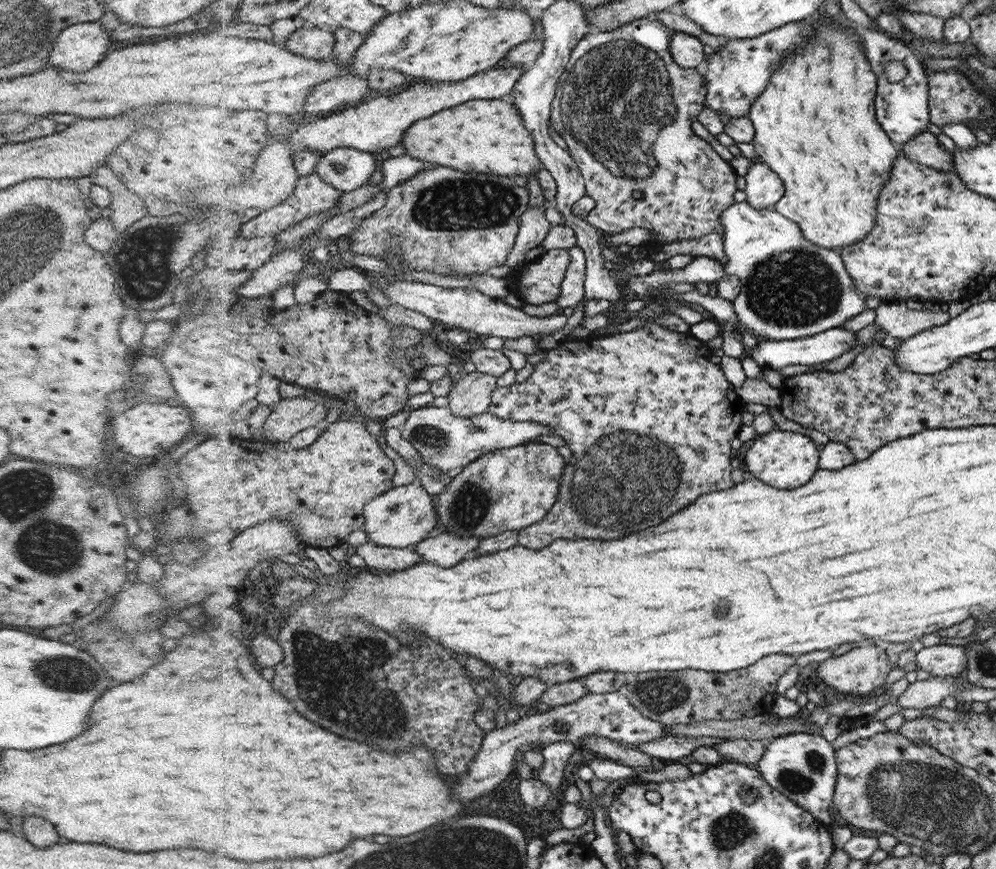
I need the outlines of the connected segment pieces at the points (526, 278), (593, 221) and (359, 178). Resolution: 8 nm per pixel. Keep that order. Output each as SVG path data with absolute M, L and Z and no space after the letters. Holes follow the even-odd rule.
M556 248L555 250L546 251L546 254L540 256L540 258L536 258L536 260L532 262L525 262L524 264L520 264L520 266L513 269L513 279L510 281L509 277L507 277L507 282L509 283L509 293L514 293L514 295L520 295L524 302L526 302L527 306L540 306L545 303L557 302L559 297L561 296L561 284L564 280L566 272L571 267L572 263L569 258L568 250L562 248Z
M644 17L633 20L630 24L622 26L614 31L593 32L586 34L581 38L581 42L573 48L569 64L557 84L557 96L552 102L552 124L555 131L562 136L568 146L570 156L581 169L582 176L585 179L586 194L597 201L596 206L584 218L587 224L599 230L604 237L611 238L614 235L621 234L624 230L632 228L644 228L650 230L652 234L652 246L664 246L672 242L684 242L684 240L698 240L708 234L718 234L724 240L724 225L721 222L721 215L728 207L734 204L734 194L736 194L736 174L730 166L730 162L721 158L712 145L704 139L698 137L692 131L691 124L697 120L701 110L706 107L705 100L708 98L708 89L706 82L695 68L682 68L674 60L671 52L671 37L673 30L662 24L653 17ZM639 190L642 193L641 198L631 197L631 191Z
M341 148L325 153L319 161L317 172L332 186L352 192L368 184L380 167L374 153Z

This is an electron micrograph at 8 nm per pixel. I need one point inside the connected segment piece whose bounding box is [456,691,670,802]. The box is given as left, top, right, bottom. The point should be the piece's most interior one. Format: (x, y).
(611, 715)

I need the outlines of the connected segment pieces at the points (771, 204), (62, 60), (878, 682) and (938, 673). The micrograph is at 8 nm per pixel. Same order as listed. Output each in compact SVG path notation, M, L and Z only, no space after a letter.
M758 159L751 163L744 178L747 202L756 209L775 208L785 194L779 174Z
M100 19L67 27L48 53L49 64L70 72L86 72L107 55L110 50L108 36Z
M877 643L871 646L854 647L844 655L827 658L819 663L817 672L821 680L832 688L845 694L865 696L874 692L876 688L880 689L892 669L892 666L888 666L888 658L886 652L882 650L882 645Z
M956 645L928 646L916 653L917 670L930 672L933 677L964 675L966 649Z

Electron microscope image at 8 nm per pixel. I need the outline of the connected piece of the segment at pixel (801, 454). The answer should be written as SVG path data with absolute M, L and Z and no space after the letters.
M772 430L754 438L753 442L742 457L744 470L751 472L758 480L773 485L774 488L792 490L806 484L818 470L818 452L816 443L808 435L796 434L793 431Z

